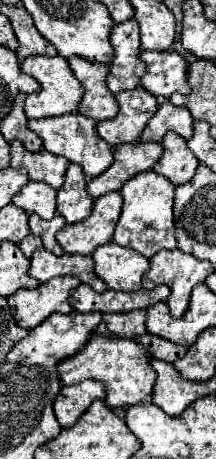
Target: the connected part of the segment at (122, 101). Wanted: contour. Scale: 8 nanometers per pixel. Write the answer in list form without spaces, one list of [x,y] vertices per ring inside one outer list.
[[[137,87],[131,91],[121,91],[117,95],[117,103],[119,115],[97,123],[97,133],[113,147],[121,143],[141,143],[141,131],[159,107],[157,97],[149,95],[143,87]]]

